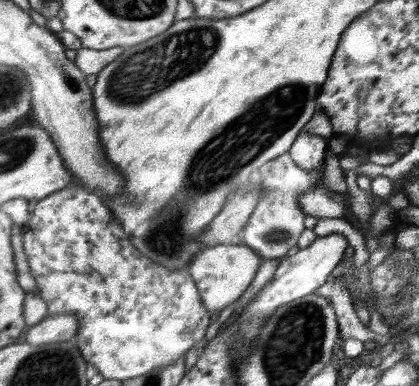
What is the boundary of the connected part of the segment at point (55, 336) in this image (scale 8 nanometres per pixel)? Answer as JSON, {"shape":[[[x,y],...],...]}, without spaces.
{"shape":[[[72,314],[46,316],[44,320],[28,329],[24,340],[34,345],[64,342],[76,338],[78,325],[80,325],[78,316],[72,316]]]}

